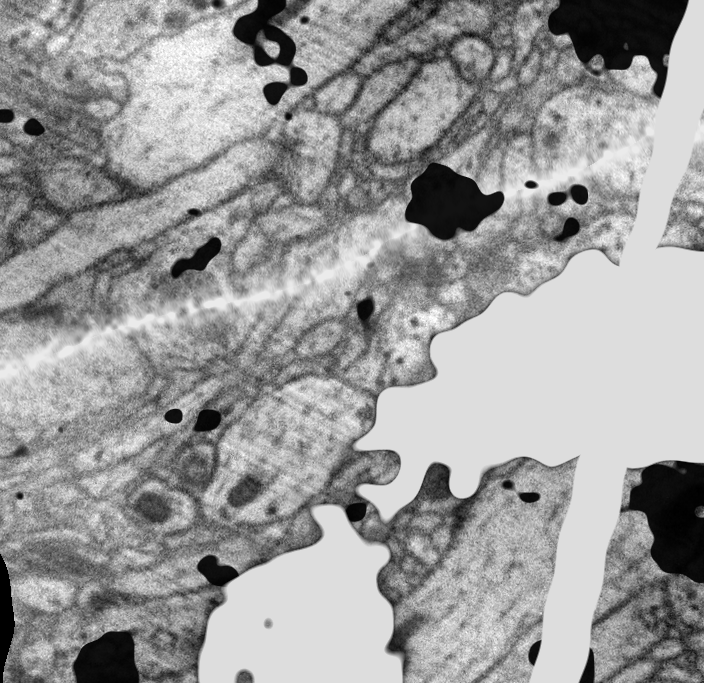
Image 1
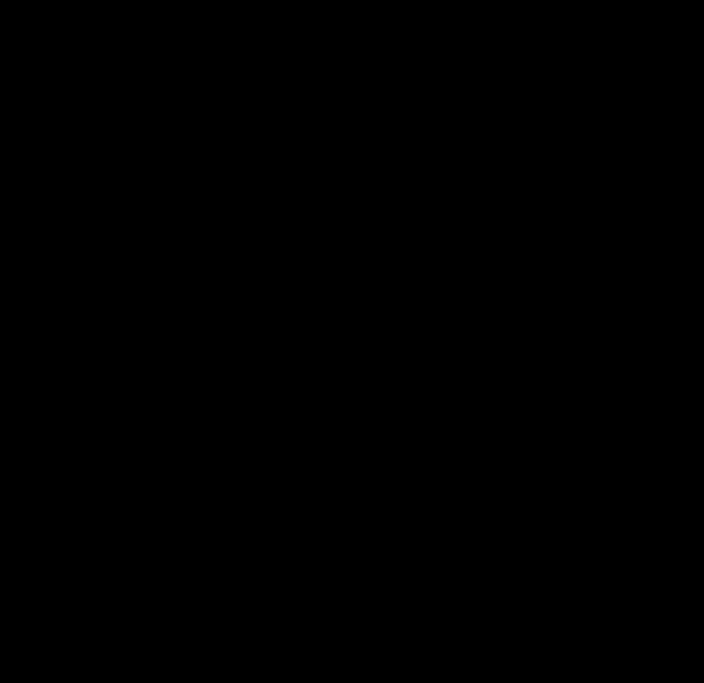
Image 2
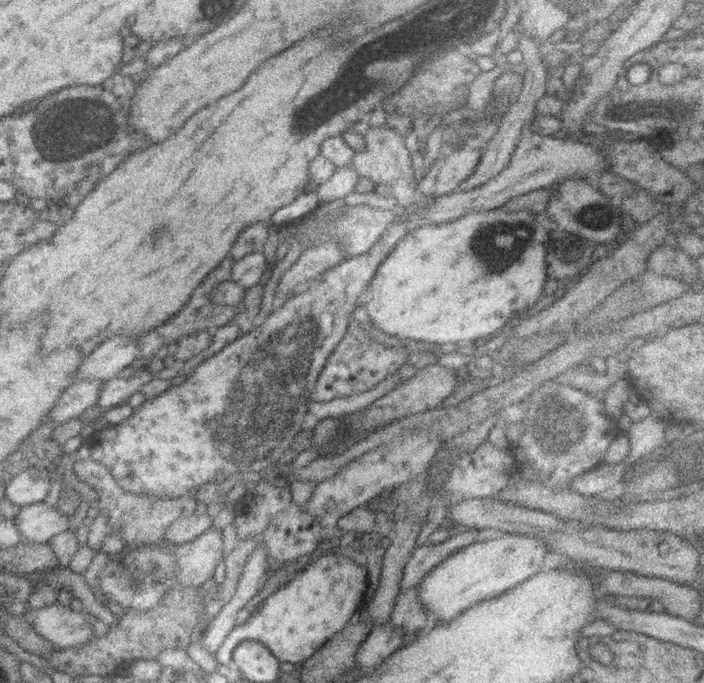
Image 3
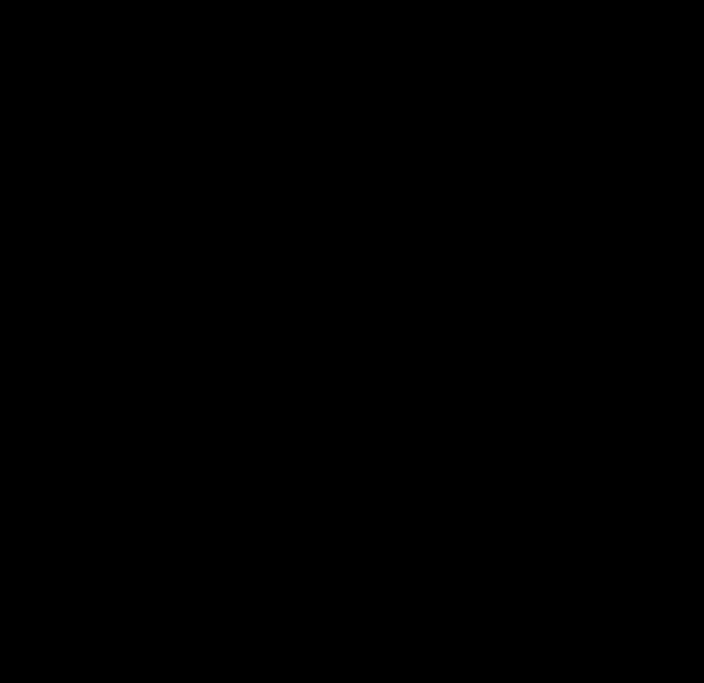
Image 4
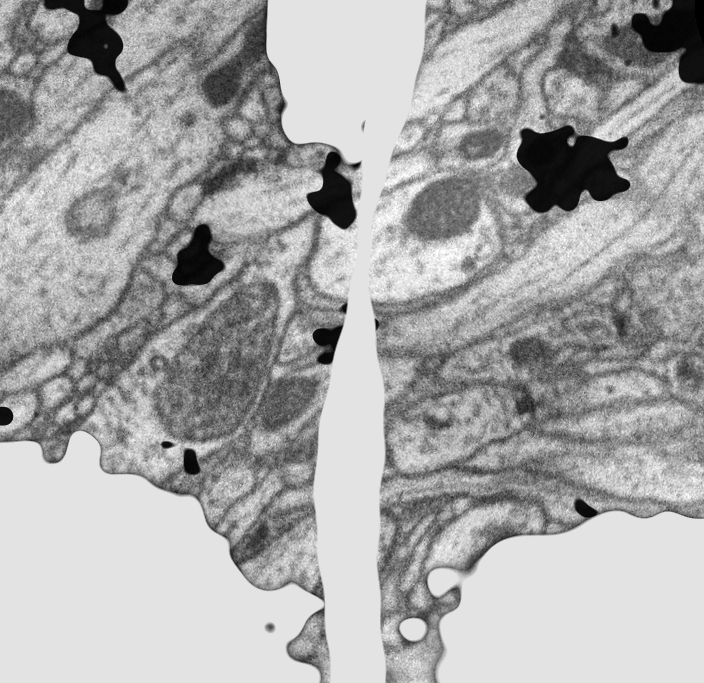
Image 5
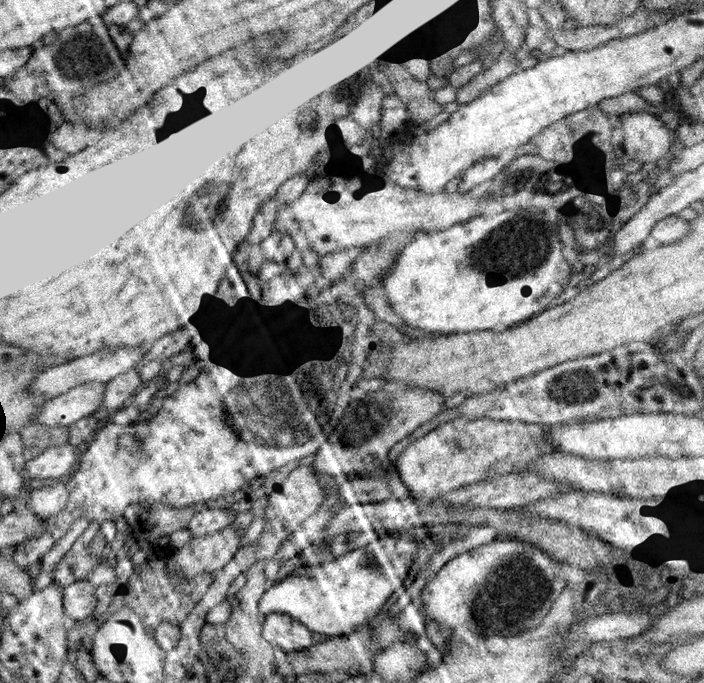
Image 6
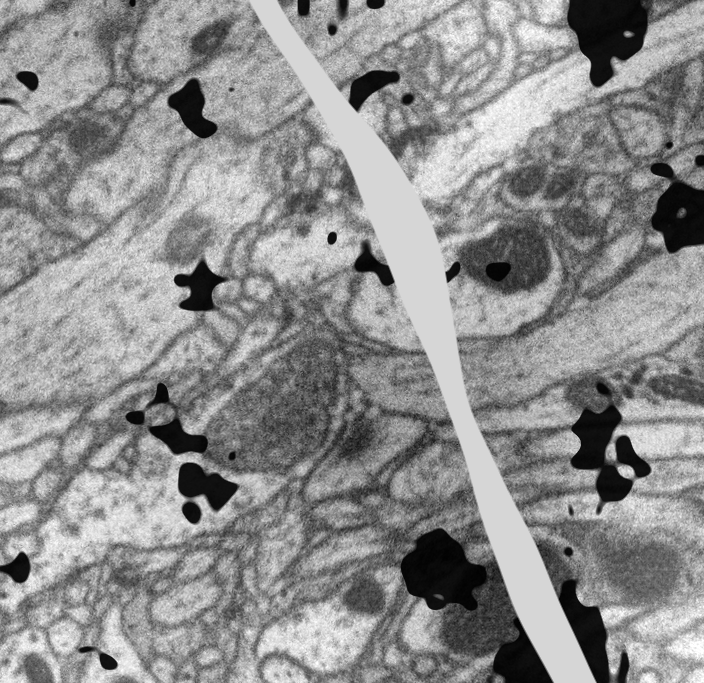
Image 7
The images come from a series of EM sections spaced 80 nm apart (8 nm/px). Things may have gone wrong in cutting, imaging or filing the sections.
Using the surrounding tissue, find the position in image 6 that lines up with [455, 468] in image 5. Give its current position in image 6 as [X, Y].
[471, 497]

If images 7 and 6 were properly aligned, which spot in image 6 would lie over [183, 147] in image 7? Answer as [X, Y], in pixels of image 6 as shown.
[182, 75]

